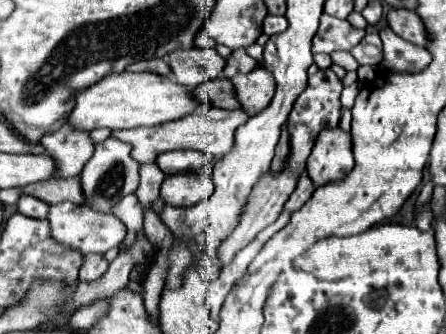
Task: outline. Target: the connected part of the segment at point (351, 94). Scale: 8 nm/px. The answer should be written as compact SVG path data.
M353 83L353 85L345 87L345 89L343 89L343 93L341 93L341 105L343 105L345 109L351 109L351 107L353 107L353 103L355 103L357 93L359 93L359 85L357 85L357 83Z

